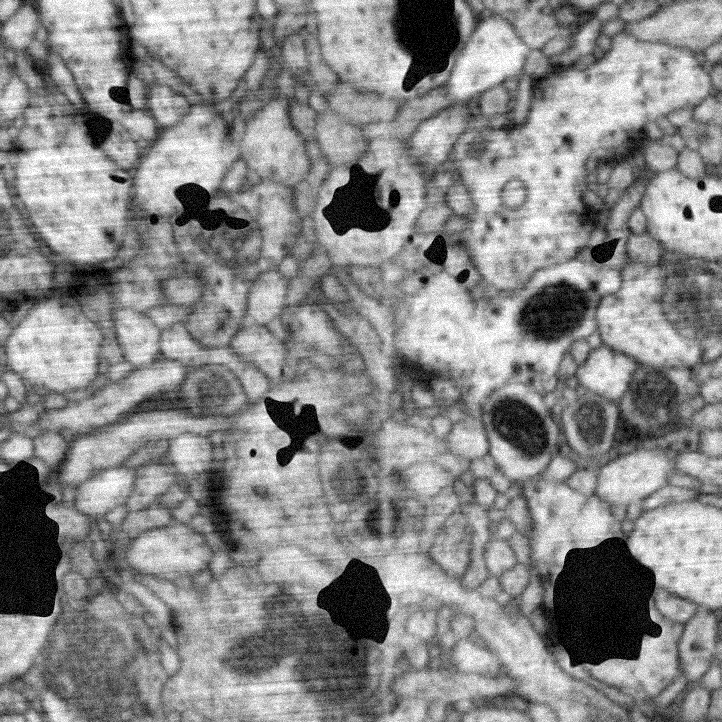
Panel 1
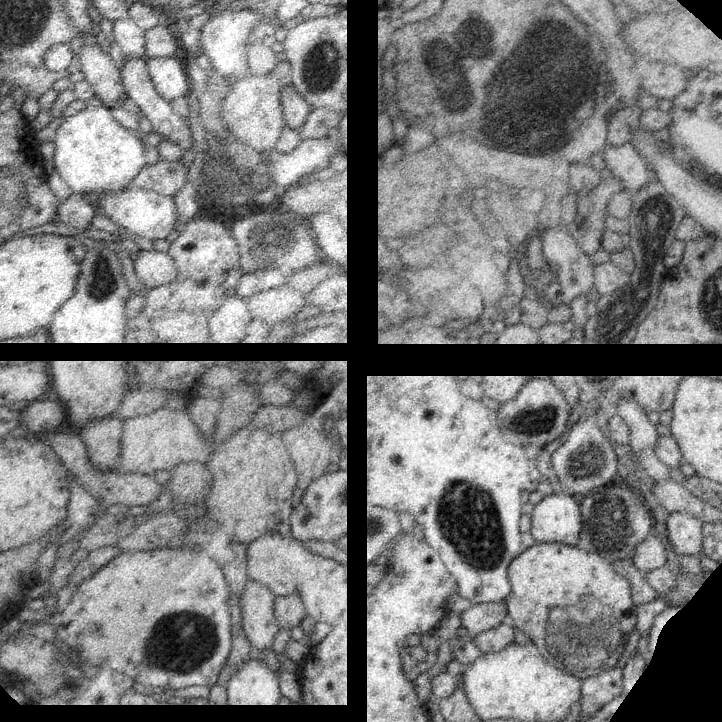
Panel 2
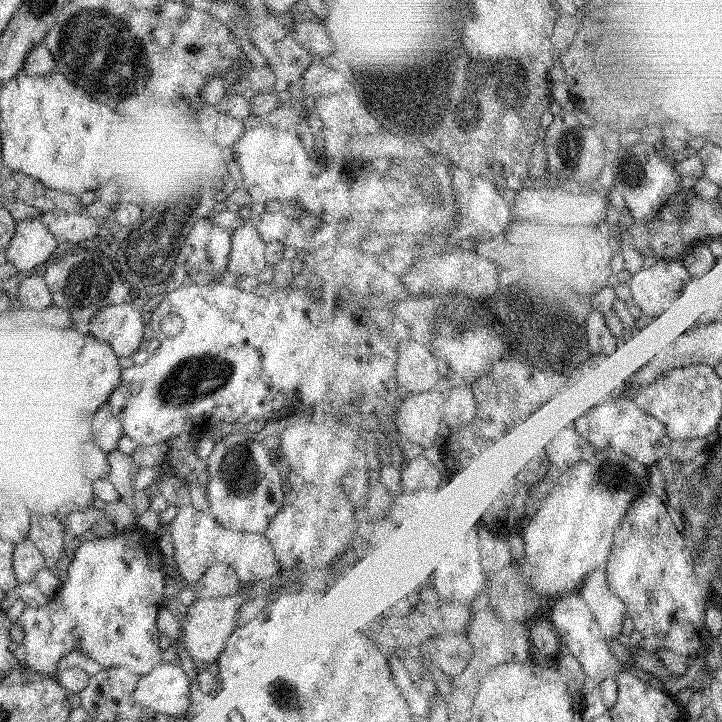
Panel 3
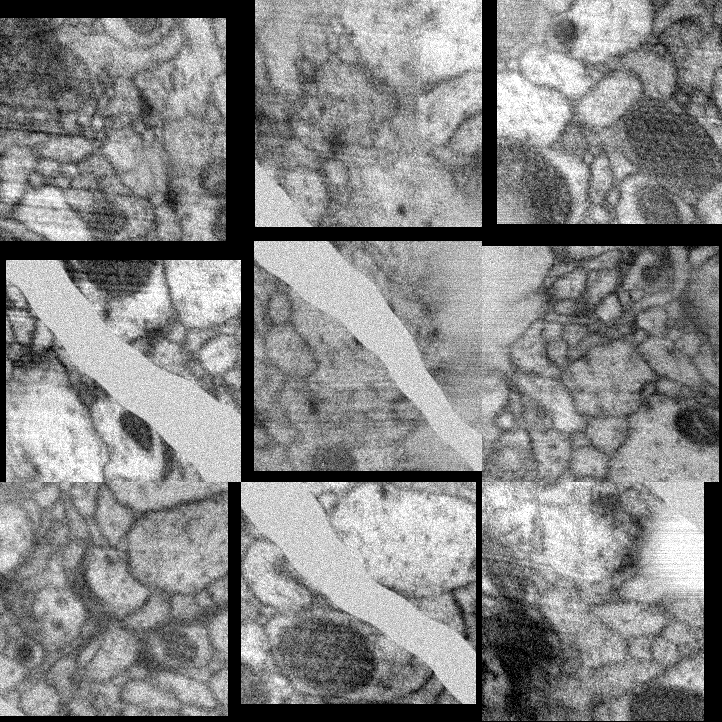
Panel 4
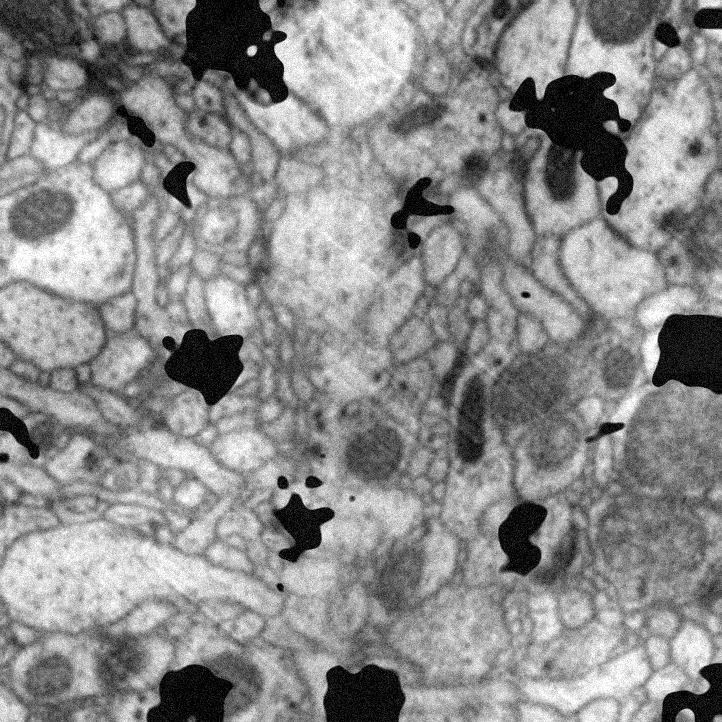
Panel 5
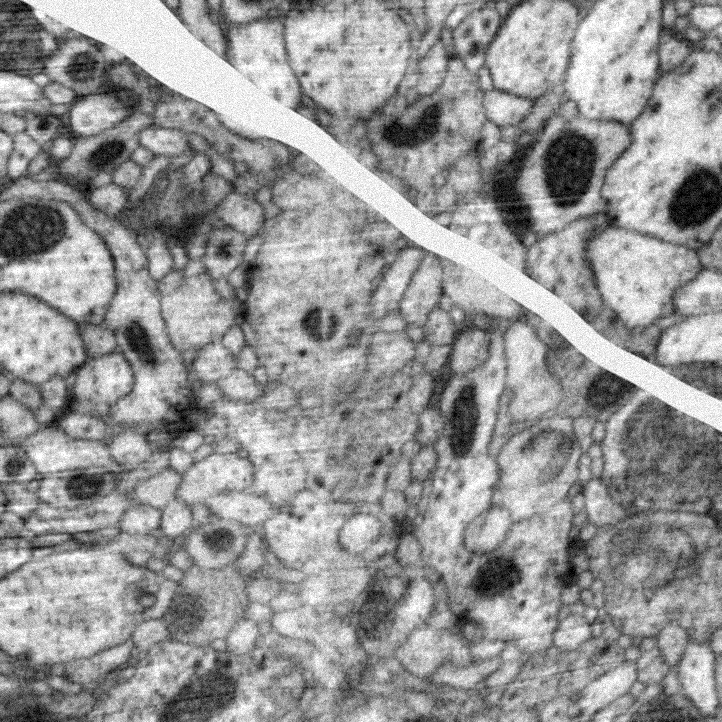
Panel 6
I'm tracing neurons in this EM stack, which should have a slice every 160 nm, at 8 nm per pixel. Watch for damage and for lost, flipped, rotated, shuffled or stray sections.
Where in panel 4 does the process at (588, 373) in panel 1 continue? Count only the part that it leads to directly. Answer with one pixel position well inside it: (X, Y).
(107, 571)

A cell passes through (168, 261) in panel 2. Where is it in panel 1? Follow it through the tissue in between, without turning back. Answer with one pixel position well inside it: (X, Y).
(181, 290)

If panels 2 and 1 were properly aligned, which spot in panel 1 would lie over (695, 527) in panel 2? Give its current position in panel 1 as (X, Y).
(711, 456)

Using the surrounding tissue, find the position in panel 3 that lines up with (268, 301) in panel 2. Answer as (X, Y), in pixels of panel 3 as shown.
(436, 374)

